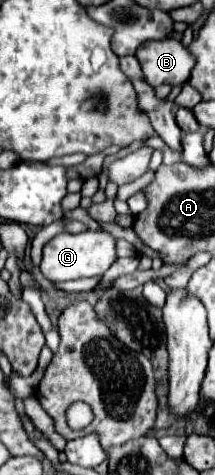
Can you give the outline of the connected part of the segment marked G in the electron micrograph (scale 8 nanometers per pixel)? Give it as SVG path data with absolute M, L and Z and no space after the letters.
M99 227L97 231L83 231L77 235L59 233L43 247L43 261L39 265L41 273L55 283L79 277L101 277L117 259L115 243L117 239L103 227Z

